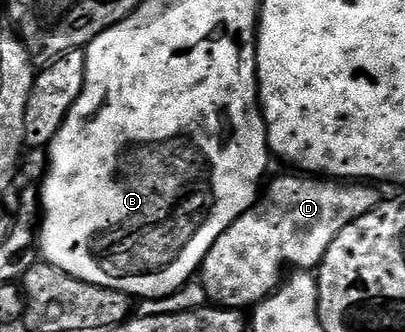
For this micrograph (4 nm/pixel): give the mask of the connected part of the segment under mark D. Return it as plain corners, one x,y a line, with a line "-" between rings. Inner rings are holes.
316,175
296,176
300,177
276,177
272,182
269,180
256,204
247,209
233,225
226,227
226,231
218,235
214,247
210,247
206,259
200,264
198,281
204,286
207,300
213,306
244,311
247,305
259,305
276,292
285,276
284,268
287,265
293,265
291,268
296,271
315,270
322,263
330,243
338,239
338,231
342,231
342,227
350,227
354,219
362,219
362,215
382,204
382,196
376,190
379,188
368,183
341,183

